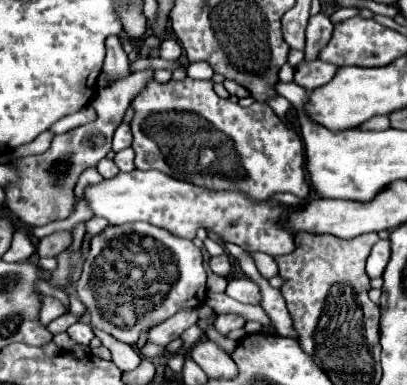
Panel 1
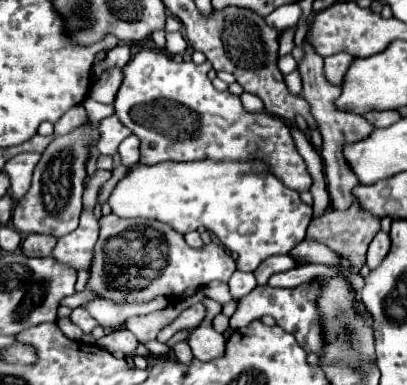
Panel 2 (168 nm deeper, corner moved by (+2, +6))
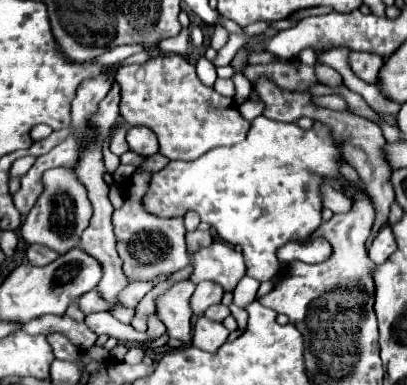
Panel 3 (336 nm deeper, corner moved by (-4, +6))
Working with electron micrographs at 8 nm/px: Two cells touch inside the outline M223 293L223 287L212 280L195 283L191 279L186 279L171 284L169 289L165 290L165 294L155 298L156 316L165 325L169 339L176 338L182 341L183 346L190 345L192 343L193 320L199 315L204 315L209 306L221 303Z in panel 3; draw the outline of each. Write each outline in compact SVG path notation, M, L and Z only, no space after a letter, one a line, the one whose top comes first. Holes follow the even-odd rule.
M191 279L181 280L169 286L165 294L155 298L156 316L165 325L169 339L179 339L183 346L192 343L192 325L195 315L191 298L196 283Z
M204 280L196 283L196 288L191 298L191 306L195 317L204 315L209 306L221 303L223 293L223 287L218 282Z

